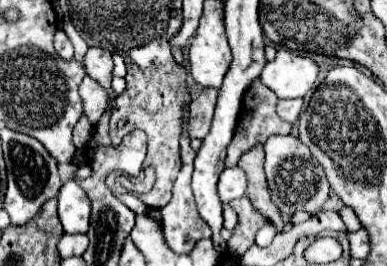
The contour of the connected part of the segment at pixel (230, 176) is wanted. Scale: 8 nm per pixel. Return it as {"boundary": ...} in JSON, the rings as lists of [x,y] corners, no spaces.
{"boundary":[[[241,167],[225,169],[219,177],[219,197],[223,203],[243,197],[247,191],[247,177]]]}

